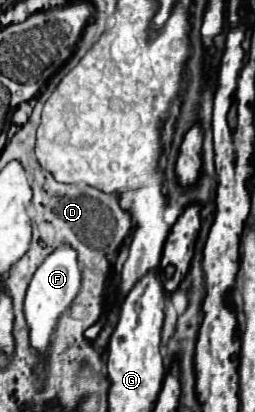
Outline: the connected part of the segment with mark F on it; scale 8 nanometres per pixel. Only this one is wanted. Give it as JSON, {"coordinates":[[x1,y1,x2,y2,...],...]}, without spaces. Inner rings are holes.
{"coordinates":[[61,244,37,268,37,272,33,274,33,280,29,284,27,296,25,296,25,318,27,318,27,324,29,324,31,348,41,358,47,354,49,340,51,340,51,334,57,326,59,316,71,306,71,302,77,296,79,288,81,288,81,270,79,270,79,262,77,262,77,252,71,246]]}

